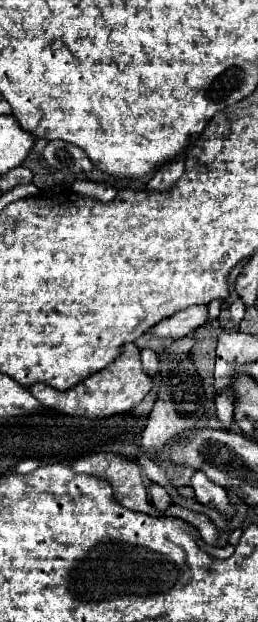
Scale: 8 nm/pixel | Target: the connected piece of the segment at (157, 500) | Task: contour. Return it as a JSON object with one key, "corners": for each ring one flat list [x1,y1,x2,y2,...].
{"corners":[[150,484,148,486,148,492,150,492,150,496,152,496,152,504,158,508,158,510,166,510,168,506,170,506,170,496,168,496,168,492,160,486,160,484]]}

